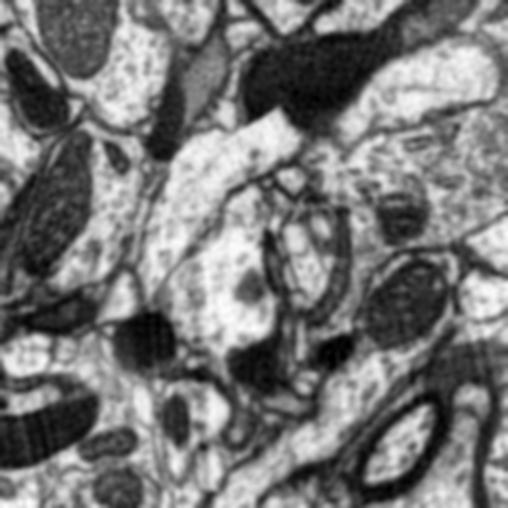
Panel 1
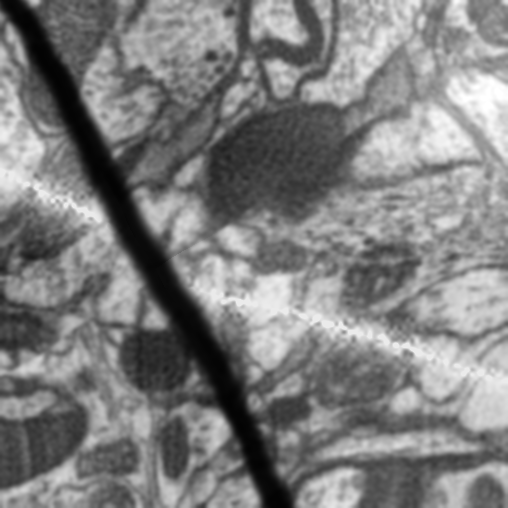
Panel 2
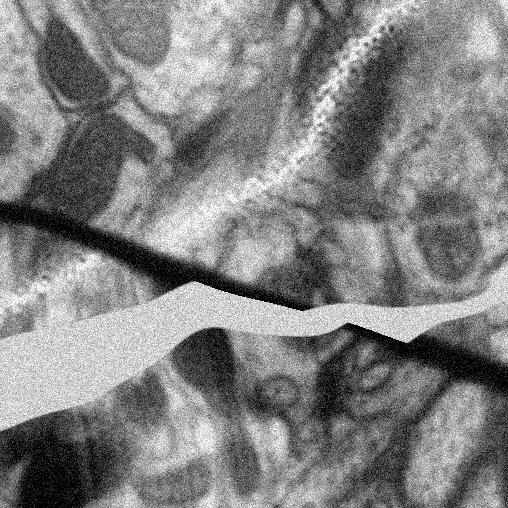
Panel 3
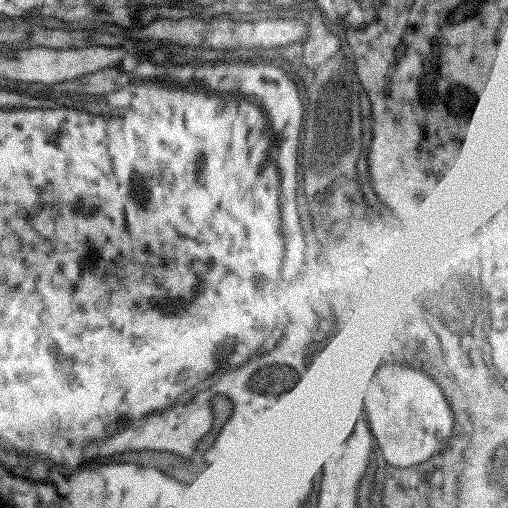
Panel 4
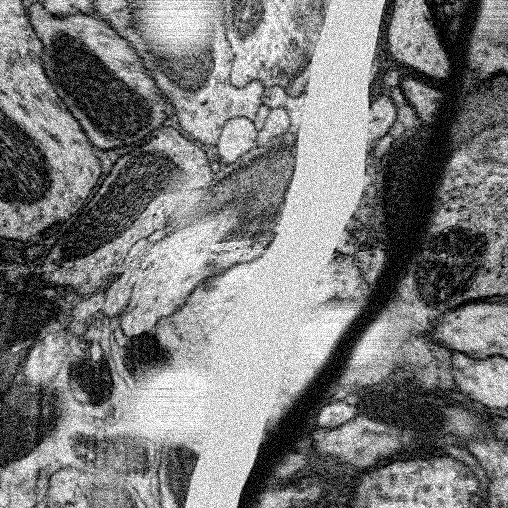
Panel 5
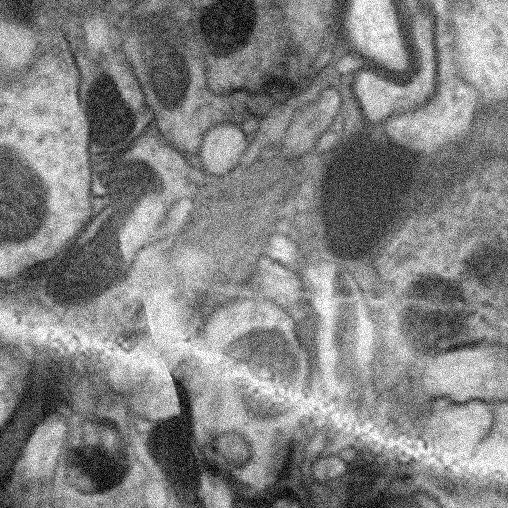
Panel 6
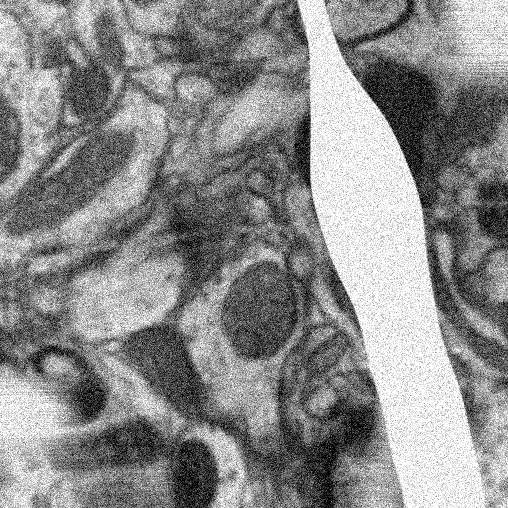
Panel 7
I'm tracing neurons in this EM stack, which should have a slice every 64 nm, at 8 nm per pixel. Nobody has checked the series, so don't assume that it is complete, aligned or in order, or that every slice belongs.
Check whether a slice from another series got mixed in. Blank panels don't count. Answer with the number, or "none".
4

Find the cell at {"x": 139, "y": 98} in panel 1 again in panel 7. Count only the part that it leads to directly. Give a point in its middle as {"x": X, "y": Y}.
{"x": 101, "y": 24}

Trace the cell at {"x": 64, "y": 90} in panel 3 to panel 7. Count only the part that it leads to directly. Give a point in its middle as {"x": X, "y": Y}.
{"x": 93, "y": 82}

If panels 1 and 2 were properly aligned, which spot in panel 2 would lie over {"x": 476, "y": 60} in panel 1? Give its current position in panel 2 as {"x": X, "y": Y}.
{"x": 450, "y": 122}

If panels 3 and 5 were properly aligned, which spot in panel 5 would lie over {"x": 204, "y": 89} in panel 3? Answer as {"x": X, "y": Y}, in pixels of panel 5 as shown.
{"x": 239, "y": 120}

